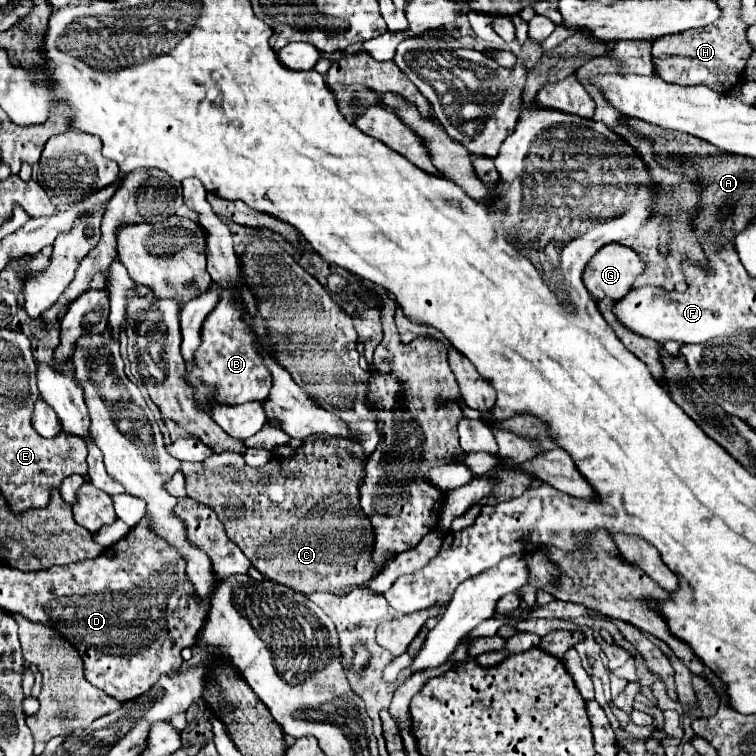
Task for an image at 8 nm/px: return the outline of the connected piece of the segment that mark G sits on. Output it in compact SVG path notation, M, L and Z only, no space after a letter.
M606 244L584 268L582 280L594 300L620 300L624 294L628 294L642 270L644 264L634 250L620 244Z

